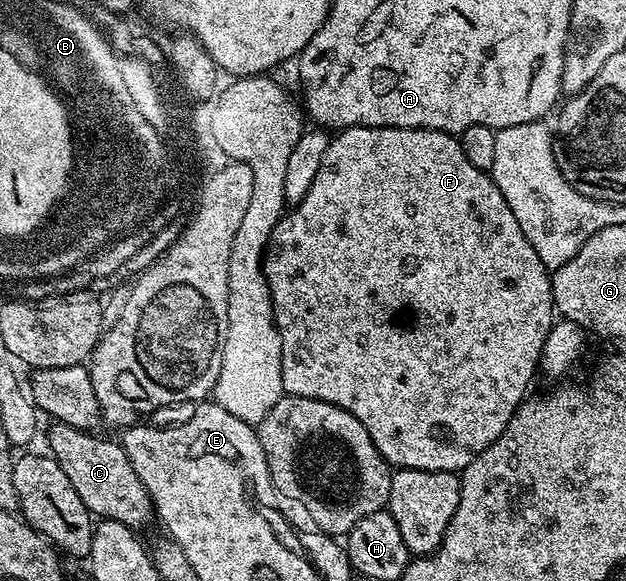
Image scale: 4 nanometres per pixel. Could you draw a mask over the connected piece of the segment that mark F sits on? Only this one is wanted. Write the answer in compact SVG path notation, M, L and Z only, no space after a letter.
M420 127L342 128L332 138L329 149L325 149L321 169L317 173L317 177L313 177L313 185L309 185L309 193L305 193L303 200L294 204L273 229L271 248L263 265L263 273L267 276L267 284L271 290L271 303L275 307L275 324L281 337L281 381L283 382L284 392L297 397L309 397L317 401L325 401L329 405L337 405L341 409L345 409L345 413L357 417L357 421L361 421L361 425L365 425L365 433L369 433L369 437L373 437L373 445L377 445L377 453L381 453L381 457L386 463L391 464L392 468L395 469L408 467L409 469L421 469L422 471L454 471L459 473L462 472L464 467L469 466L485 448L493 445L493 441L497 441L497 437L501 437L505 425L509 425L513 413L528 394L527 386L530 385L535 371L537 375L540 370L543 346L549 337L553 320L557 315L555 302L551 299L552 272L542 263L534 251L533 245L526 240L525 234L521 231L521 226L518 225L517 218L513 215L513 210L510 209L505 197L502 196L501 189L498 188L488 172L477 169L477 165L473 165L473 161L469 161L465 157L465 149L461 149L459 140L454 134L445 131L426 131Z

